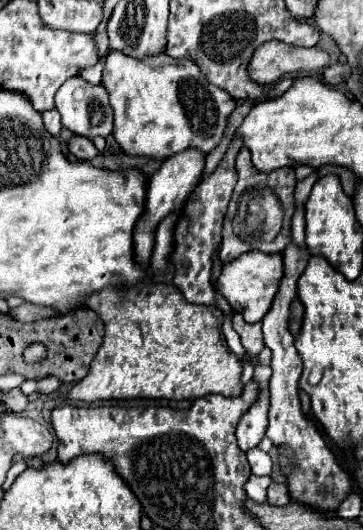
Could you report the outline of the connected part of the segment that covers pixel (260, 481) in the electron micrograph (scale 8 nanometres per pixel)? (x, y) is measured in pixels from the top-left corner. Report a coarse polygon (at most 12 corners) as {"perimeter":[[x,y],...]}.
{"perimeter":[[250,475],[244,485],[254,503],[266,503],[266,489],[272,483],[268,475]]}

